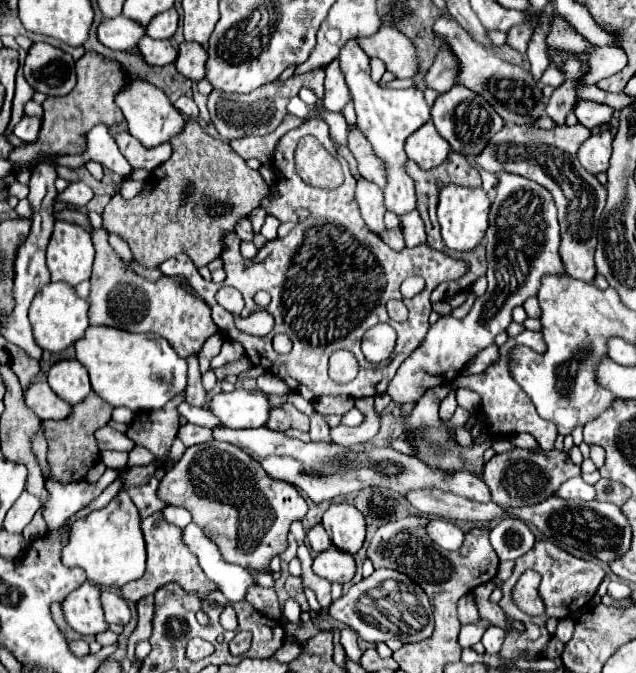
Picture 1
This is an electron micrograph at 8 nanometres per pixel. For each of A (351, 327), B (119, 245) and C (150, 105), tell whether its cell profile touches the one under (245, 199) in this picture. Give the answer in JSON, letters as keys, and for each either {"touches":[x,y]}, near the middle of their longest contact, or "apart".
{"A":{"touches":[182,254]},"B":{"touches":[124,240]},"C":{"touches":[175,134]}}

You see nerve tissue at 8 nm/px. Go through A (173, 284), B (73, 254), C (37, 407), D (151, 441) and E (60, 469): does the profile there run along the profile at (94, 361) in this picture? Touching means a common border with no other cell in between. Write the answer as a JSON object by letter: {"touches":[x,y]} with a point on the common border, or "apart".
{"A":{"touches":[131,331]},"B":"apart","C":"apart","D":{"touches":[162,405]},"E":{"touches":[102,399]}}

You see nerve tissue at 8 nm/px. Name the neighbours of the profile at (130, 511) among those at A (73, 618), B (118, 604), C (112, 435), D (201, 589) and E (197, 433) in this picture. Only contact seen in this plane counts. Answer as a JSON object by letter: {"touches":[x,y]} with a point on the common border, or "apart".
{"A":{"touches":[94,583]},"B":{"touches":[110,589]},"C":"apart","D":{"touches":[146,557]},"E":"apart"}

